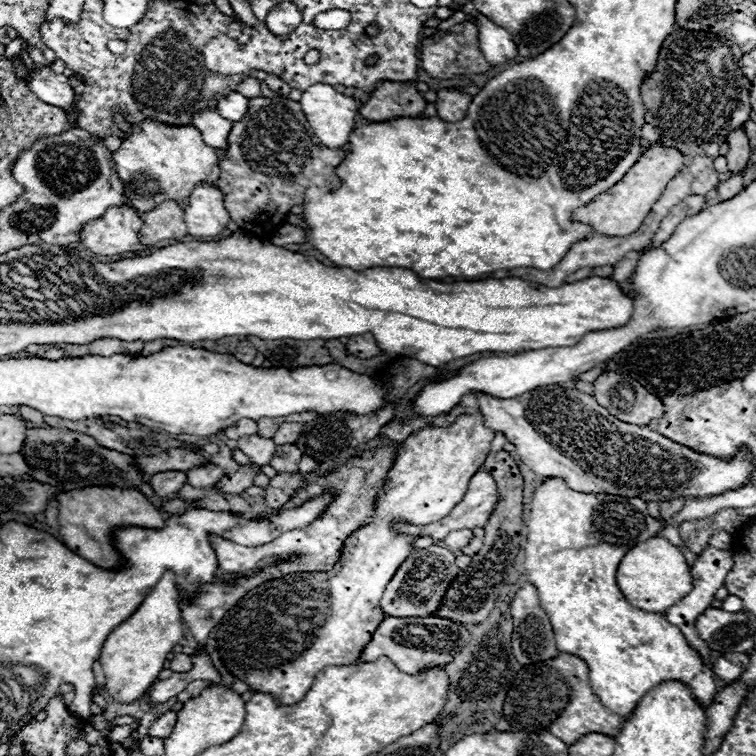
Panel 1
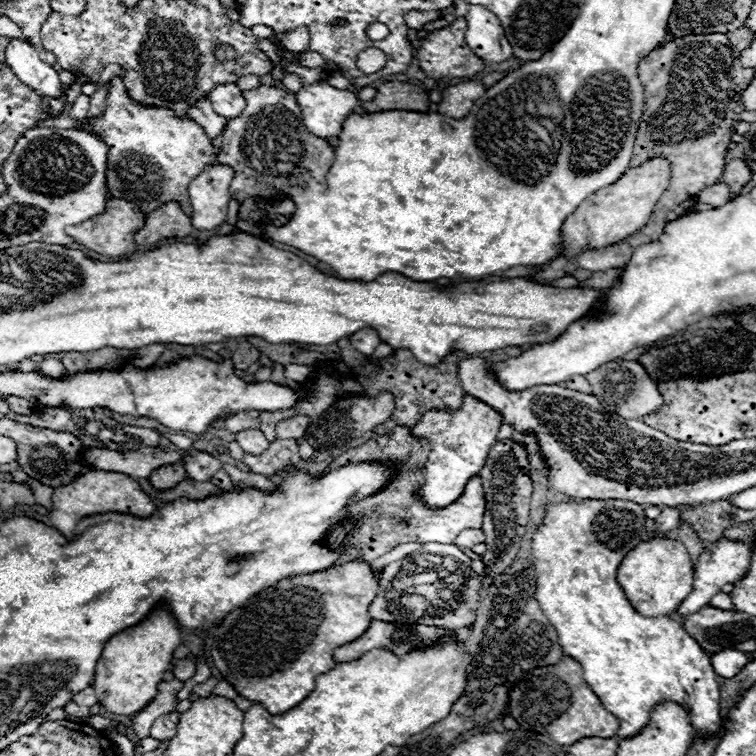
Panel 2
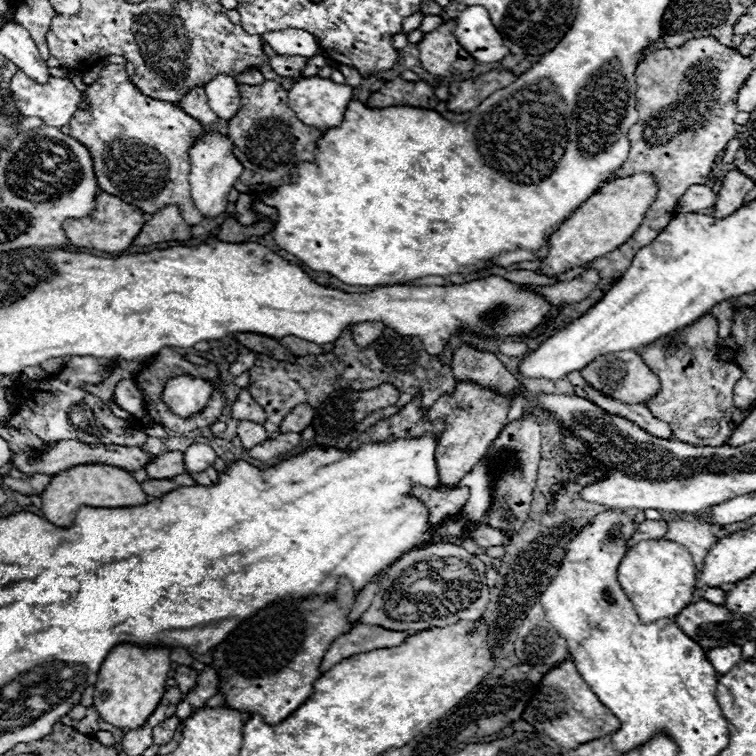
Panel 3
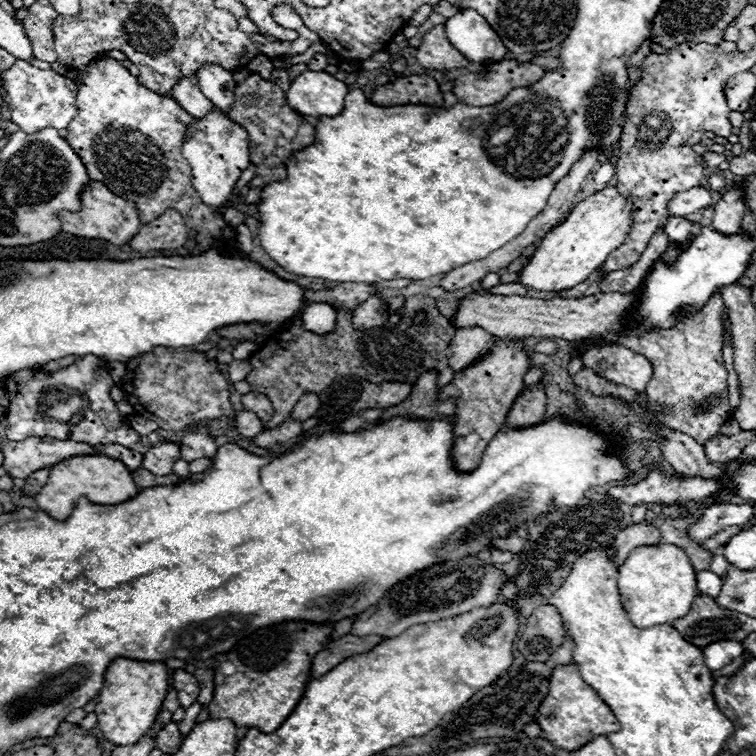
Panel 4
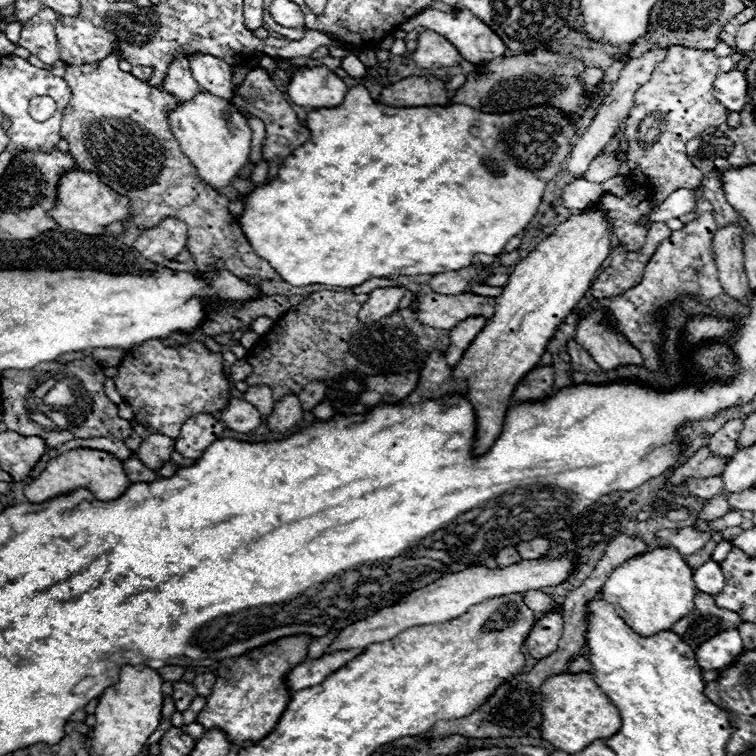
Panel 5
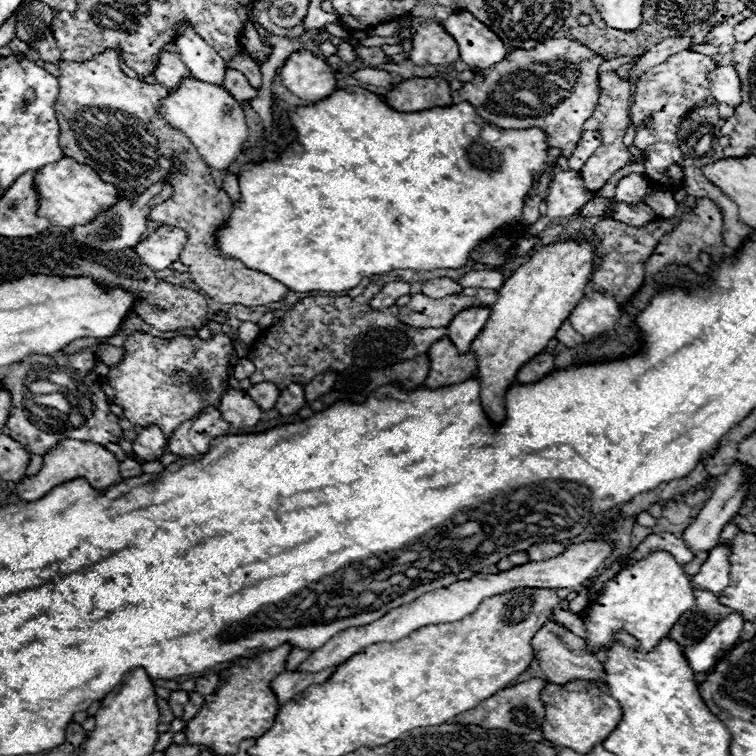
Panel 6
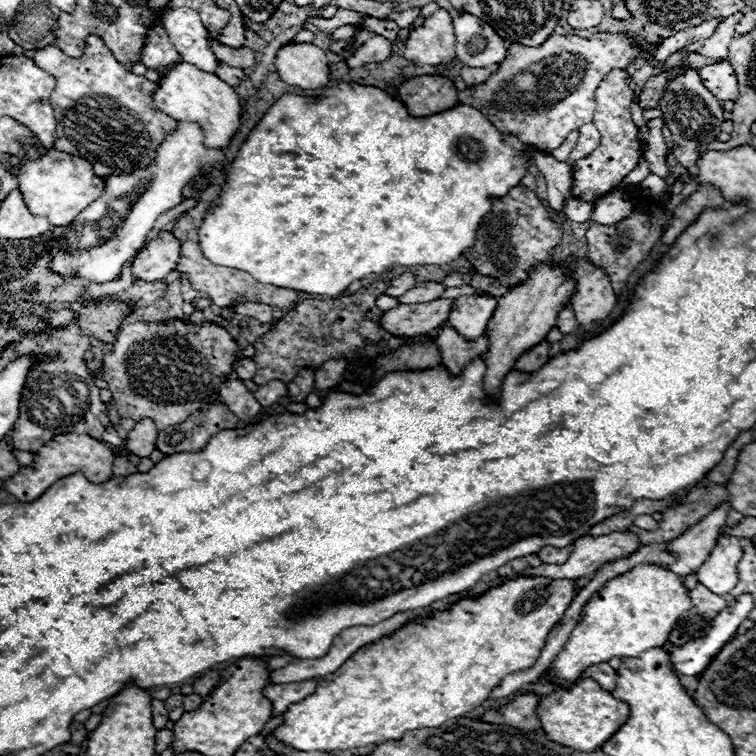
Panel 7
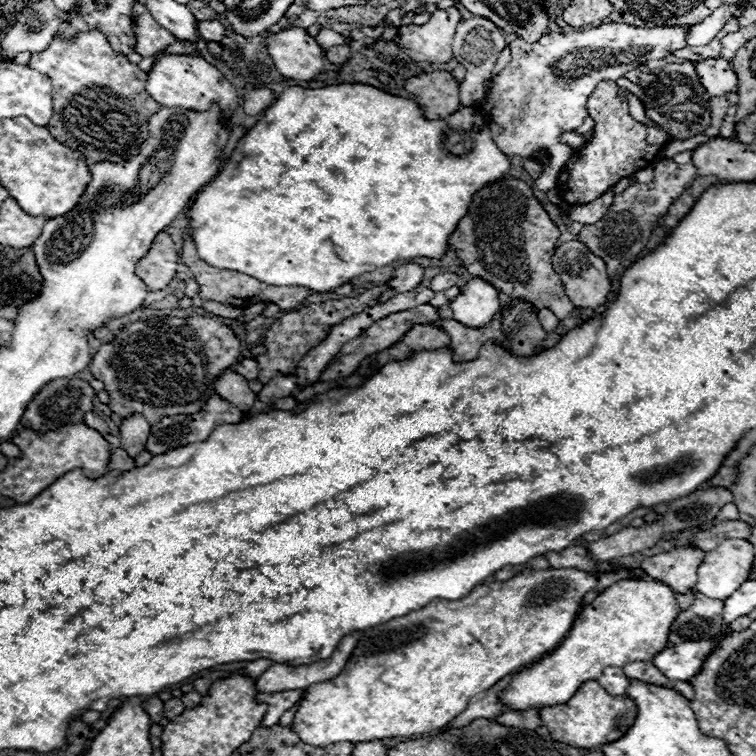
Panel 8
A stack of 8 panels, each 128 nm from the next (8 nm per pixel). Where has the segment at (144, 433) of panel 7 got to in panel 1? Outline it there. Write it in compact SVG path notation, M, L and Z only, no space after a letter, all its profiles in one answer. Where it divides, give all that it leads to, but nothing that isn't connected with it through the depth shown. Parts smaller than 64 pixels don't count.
M168 470L168 472L158 472L150 478L150 486L154 488L154 492L162 498L178 494L180 488L186 484L186 474L178 472L178 470Z

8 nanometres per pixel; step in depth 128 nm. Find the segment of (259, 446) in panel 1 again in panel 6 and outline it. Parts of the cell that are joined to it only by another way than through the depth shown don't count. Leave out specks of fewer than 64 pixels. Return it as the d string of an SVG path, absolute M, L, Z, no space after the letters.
M230 388L222 396L220 414L232 426L248 428L248 426L258 424L258 420L262 416L262 410L260 410L260 406L256 406L256 402L246 392Z

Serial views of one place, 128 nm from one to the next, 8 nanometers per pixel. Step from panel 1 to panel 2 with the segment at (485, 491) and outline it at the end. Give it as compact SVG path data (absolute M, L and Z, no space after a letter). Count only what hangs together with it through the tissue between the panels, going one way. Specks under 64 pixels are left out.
M396 426L392 430L392 434L388 434L388 436L378 436L376 440L368 440L362 446L350 448L348 452L338 456L324 470L324 474L328 474L328 472L332 472L340 466L348 466L348 464L356 464L356 462L382 462L382 464L394 468L392 480L380 492L376 492L376 496L368 496L360 502L350 504L346 508L346 520L328 530L324 546L328 550L342 548L342 554L340 554L336 566L346 564L348 560L358 558L358 556L362 558L362 554L356 554L356 550L352 546L354 540L350 540L350 536L356 536L356 526L366 526L366 522L372 522L372 554L380 554L380 552L386 554L388 550L392 550L394 546L398 546L402 542L452 544L454 538L462 530L482 528L482 518L484 518L484 512L486 512L486 500L484 500L482 480L478 476L468 480L464 494L454 504L450 504L442 510L430 510L420 500L414 498L414 490L422 482L422 468L426 464L426 458L428 458L428 444L424 440L416 440L408 428Z

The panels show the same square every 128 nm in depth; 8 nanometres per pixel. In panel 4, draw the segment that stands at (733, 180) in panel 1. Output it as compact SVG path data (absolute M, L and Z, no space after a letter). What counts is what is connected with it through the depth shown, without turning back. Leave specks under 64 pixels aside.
M704 186L690 188L688 192L676 194L676 198L672 198L670 216L688 216L692 212L698 212L698 210L710 206L710 204L714 204L710 190L706 190Z

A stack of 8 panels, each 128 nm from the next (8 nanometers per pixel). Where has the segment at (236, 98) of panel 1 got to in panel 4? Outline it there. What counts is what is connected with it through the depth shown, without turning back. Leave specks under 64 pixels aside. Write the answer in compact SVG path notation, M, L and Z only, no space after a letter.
M202 66L196 72L198 78L198 88L204 92L204 96L208 96L208 100L220 108L220 110L228 110L234 104L234 78L228 70L220 68L220 66Z

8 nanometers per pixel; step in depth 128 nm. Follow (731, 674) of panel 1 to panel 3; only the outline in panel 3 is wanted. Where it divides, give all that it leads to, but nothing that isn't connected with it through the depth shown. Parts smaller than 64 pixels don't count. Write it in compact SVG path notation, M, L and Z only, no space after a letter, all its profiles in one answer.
M728 644L728 648L712 648L706 652L706 658L710 660L710 664L714 666L714 670L724 676L726 672L730 672L738 662L742 662L742 650Z

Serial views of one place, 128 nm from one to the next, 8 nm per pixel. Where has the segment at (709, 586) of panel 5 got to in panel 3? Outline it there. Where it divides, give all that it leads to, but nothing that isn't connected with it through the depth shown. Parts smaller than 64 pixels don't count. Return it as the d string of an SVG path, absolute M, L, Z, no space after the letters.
M708 588L708 590L704 590L700 596L704 598L704 600L708 600L708 602L712 602L712 604L718 604L718 606L724 606L724 590L720 590L720 588Z

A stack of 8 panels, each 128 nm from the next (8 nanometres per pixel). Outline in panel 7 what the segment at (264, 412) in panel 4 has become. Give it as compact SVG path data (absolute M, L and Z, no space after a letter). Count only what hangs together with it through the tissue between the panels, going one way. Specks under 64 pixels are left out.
M272 380L272 382L264 384L264 386L258 386L258 390L254 392L254 396L256 396L256 400L262 406L270 406L270 404L278 402L282 396L286 396L286 392L288 392L286 384L282 384L280 380Z

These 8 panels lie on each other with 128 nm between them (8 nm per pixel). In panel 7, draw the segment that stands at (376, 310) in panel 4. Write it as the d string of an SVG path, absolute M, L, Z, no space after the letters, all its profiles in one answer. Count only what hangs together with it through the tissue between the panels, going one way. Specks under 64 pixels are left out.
M402 274L402 276L398 276L398 278L394 278L390 284L388 284L388 288L386 288L386 296L392 296L392 298L398 298L398 296L402 296L404 292L408 292L410 288L414 288L416 286L416 276L414 274Z

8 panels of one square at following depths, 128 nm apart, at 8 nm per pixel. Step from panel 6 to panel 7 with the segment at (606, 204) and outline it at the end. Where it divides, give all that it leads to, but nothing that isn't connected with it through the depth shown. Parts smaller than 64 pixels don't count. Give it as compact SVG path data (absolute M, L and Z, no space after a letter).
M568 200L564 214L574 222L588 222L592 218L594 206L596 206L596 200L592 200L592 204L584 204L584 200Z

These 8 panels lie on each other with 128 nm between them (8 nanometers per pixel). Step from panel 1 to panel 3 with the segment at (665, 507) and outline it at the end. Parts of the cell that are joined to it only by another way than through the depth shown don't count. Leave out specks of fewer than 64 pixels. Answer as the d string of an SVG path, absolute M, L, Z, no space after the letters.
M660 518L660 520L646 520L642 524L638 524L636 534L630 538L628 546L636 546L642 540L660 540L664 538L664 534L668 532L668 520Z

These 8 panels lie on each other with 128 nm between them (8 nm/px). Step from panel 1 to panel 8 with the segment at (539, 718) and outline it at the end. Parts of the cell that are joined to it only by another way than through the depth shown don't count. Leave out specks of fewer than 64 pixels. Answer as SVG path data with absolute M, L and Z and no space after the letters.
M588 680L588 684L582 684L576 690L576 696L572 696L572 700L566 704L544 706L538 710L538 714L554 740L572 744L574 748L592 750L626 734L626 730L634 724L636 704L628 696L610 696L596 680Z

